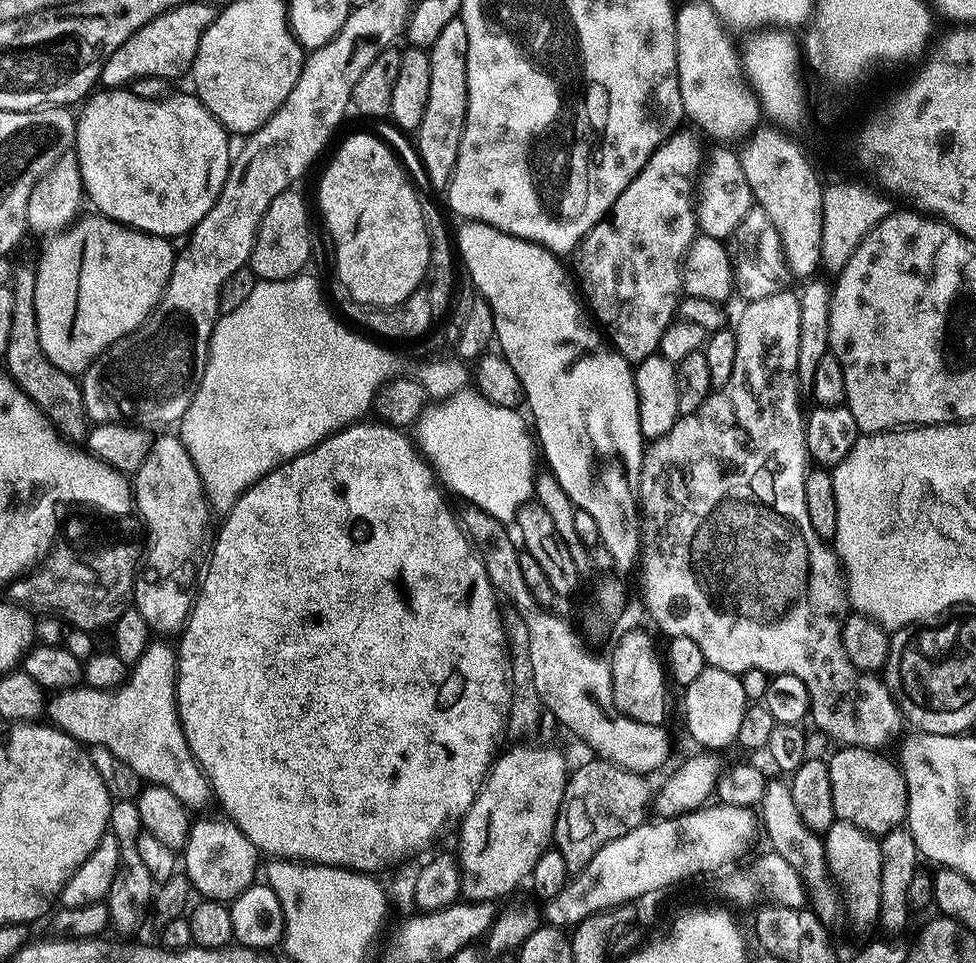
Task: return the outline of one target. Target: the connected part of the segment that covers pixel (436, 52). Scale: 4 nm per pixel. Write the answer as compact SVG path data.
M461 20L450 22L442 30L438 42L428 52L430 58L430 98L426 98L426 114L422 114L420 127L414 133L424 172L434 187L447 189L452 181L452 171L458 162L458 146L462 142L462 130L468 109L466 86L466 26Z

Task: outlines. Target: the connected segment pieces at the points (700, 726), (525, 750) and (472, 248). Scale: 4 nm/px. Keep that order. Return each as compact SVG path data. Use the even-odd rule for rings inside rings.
M705 666L702 674L698 674L698 678L694 678L694 682L683 689L682 695L684 720L688 723L688 732L694 743L701 744L704 750L720 750L716 748L728 748L736 744L738 730L742 727L742 714L750 703L737 673Z
M512 746L492 761L484 784L470 810L459 821L460 891L468 902L503 901L520 883L531 877L542 854L556 835L556 819L570 767L563 756L534 746Z
M464 220L461 223L461 228L454 232L454 248L458 253L458 260L465 264L468 267L468 272L472 275L472 284L478 290L479 295L483 296L484 300L487 301L490 306L490 310L492 311L492 317L494 318L494 330L496 331L495 343L500 344L499 351L502 353L505 360L510 362L510 366L514 366L514 374L518 374L518 382L522 382L522 386L524 387L524 399L526 401L526 408L529 408L532 411L532 416L536 419L536 428L534 424L534 436L538 441L538 448L544 451L544 458L542 454L542 460L545 460L547 471L552 473L554 478L558 478L558 486L562 486L562 490L566 490L566 494L570 498L570 502L575 504L577 509L581 512L586 512L588 514L593 515L594 520L598 522L598 528L600 530L600 544L602 548L605 548L608 551L608 556L612 559L612 564L616 568L632 568L635 569L638 564L638 555L640 548L640 510L638 507L638 489L640 487L640 471L642 470L642 462L644 461L644 450L646 447L646 441L644 439L644 435L642 434L642 426L638 422L638 390L636 389L636 373L634 371L633 365L629 364L626 358L622 358L622 354L617 352L615 348L612 347L611 343L602 335L601 329L597 327L595 323L590 319L589 313L586 311L585 305L582 303L581 297L578 295L577 285L574 283L573 277L570 275L569 269L568 272L566 269L560 265L561 257L557 255L557 253L551 252L549 248L544 248L540 244L535 244L534 242L530 242L529 240L523 240L522 238L518 238L517 236L511 236L510 234L506 234L502 230L498 230L494 226L490 226L486 222L482 222L481 220Z

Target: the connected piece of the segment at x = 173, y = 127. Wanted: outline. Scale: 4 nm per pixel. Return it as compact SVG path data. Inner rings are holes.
M131 90L93 91L83 101L82 107L84 109L78 112L74 151L78 158L78 166L82 174L84 195L87 203L92 203L96 207L93 209L99 215L116 220L119 224L137 228L140 232L149 232L155 236L163 236L165 238L177 238L176 236L184 238L191 233L192 229L198 226L198 222L202 222L202 218L206 218L210 206L214 206L214 202L226 182L226 174L228 173L228 165L230 163L230 151L228 152L228 139L230 139L230 136L223 126L212 117L210 110L206 110L206 106L195 94L188 94L188 96L172 95L165 94L158 100L147 100L146 98L138 98Z

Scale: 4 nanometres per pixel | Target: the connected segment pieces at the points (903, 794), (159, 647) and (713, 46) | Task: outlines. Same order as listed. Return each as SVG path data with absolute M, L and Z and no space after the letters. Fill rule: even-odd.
M840 746L835 750L833 756L827 757L827 762L837 820L850 822L877 838L901 827L908 818L908 791L899 767L871 748Z
M168 642L160 643L164 644L149 643L138 663L131 665L128 679L119 688L103 692L97 688L81 686L58 692L47 701L46 712L49 717L52 715L51 723L60 731L68 733L85 746L110 750L110 754L126 762L126 766L130 766L130 770L134 770L134 774L138 774L141 781L170 790L170 794L174 794L174 798L178 798L178 802L182 802L185 808L195 810L202 807L207 800L213 799L212 786L208 783L208 775L200 769L199 762L194 758L180 725L180 715L176 709L177 653Z
M700 2L700 4L684 4L679 5L676 13L676 57L678 58L678 90L682 94L682 106L684 107L685 117L690 121L693 120L698 127L704 128L704 132L708 136L713 136L713 141L719 142L724 146L735 145L735 140L741 140L741 142L747 141L749 137L756 131L757 128L761 127L762 124L762 109L759 101L756 99L756 95L748 87L745 77L742 75L742 60L736 57L736 52L732 49L732 44L728 41L725 25L722 23L719 16L716 15L711 6L706 2Z

